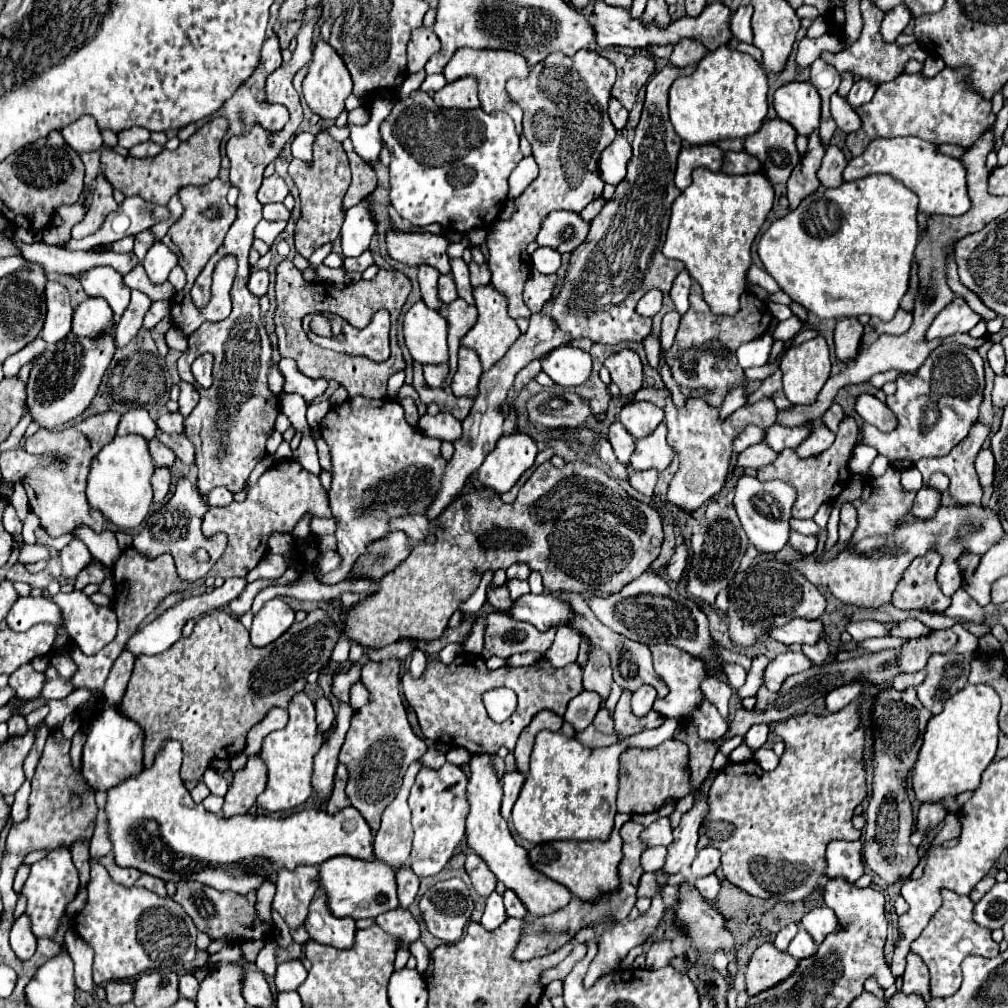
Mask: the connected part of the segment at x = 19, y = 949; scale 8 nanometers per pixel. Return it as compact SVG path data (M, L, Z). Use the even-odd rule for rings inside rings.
M22 914L10 930L10 946L20 960L32 958L32 954L36 950L36 936L32 934L30 928L32 928L32 924L28 922L28 916Z

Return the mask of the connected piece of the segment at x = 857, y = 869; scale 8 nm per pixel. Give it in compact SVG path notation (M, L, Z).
M832 840L826 848L826 868L824 876L836 878L846 876L850 882L856 882L864 874L862 842L844 842Z

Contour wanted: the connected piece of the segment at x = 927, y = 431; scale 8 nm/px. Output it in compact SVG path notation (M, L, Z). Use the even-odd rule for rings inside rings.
M946 344L932 352L932 356L920 366L916 374L904 374L898 382L896 394L892 394L892 412L896 416L896 430L892 432L880 432L874 430L874 426L862 426L862 442L868 446L874 446L880 454L888 456L892 462L892 468L906 470L914 466L920 458L936 458L948 454L956 444L960 444L966 436L970 426L978 420L978 406L982 402L982 390L984 390L984 360L980 354L972 348L964 348L960 344Z

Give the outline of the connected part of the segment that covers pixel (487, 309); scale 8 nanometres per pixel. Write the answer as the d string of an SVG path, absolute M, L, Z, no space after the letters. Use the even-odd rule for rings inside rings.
M492 284L474 288L474 300L476 300L476 308L478 308L478 320L468 330L468 334L462 338L460 344L466 346L466 348L470 348L470 350L474 350L474 352L478 352L480 362L482 362L482 368L488 370L518 340L520 330L516 326L516 320L508 314L508 300L504 300L504 294L500 294Z

